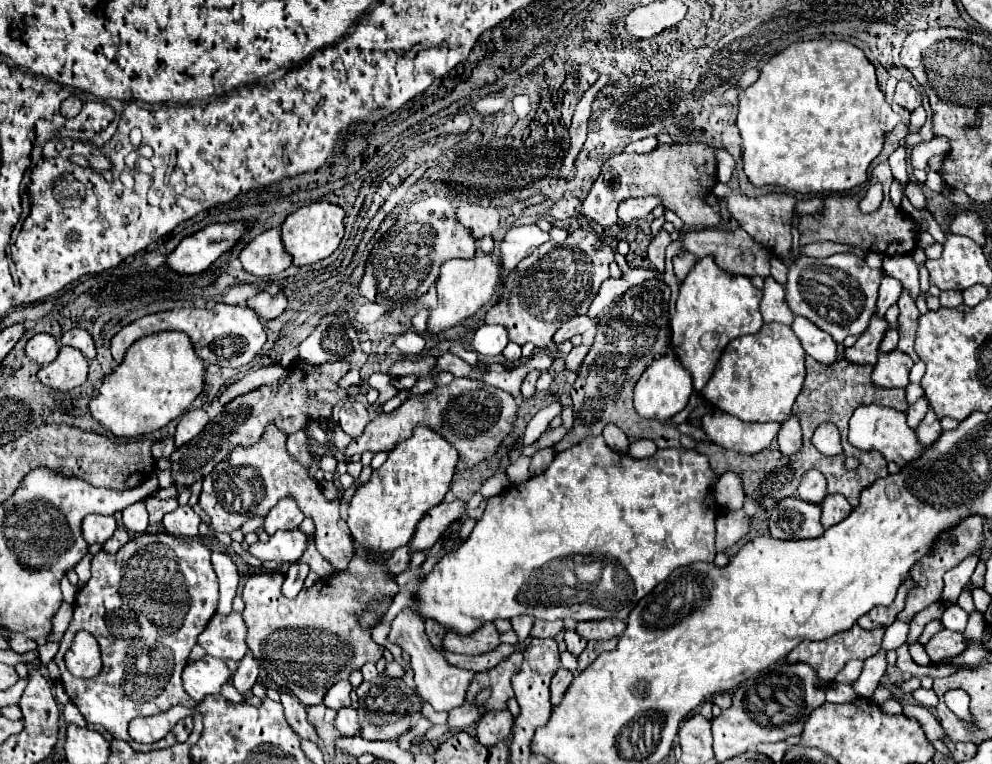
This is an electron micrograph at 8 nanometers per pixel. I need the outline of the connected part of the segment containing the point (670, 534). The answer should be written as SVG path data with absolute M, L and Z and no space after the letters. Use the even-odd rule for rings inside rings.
M590 437L572 449L566 449L556 455L556 459L548 465L548 469L536 477L530 477L526 483L512 485L500 495L494 495L488 499L486 511L482 519L476 523L470 537L452 553L446 553L438 565L434 565L434 571L418 581L416 595L414 595L414 607L410 607L414 613L418 613L422 619L434 619L444 629L450 629L458 635L470 635L482 623L496 621L496 619L512 619L516 615L530 615L534 619L544 621L558 621L558 619L572 619L572 621L588 621L588 619L628 619L628 613L634 609L634 605L648 595L660 581L664 581L676 567L690 565L696 561L712 561L716 555L714 547L714 519L716 519L716 501L710 493L710 481L714 479L714 473L708 465L708 459L690 449L658 449L648 459L632 459L626 453L612 451L602 437ZM606 559L606 575L596 577L594 581L584 581L576 575L578 565L592 565L600 563L604 565Z

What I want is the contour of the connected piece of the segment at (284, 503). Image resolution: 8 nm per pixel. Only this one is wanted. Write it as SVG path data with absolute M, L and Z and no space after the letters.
M280 499L268 513L266 521L264 521L264 531L268 531L268 535L274 535L280 529L296 529L304 515L300 511L300 507L296 507L298 503L294 503L294 499Z

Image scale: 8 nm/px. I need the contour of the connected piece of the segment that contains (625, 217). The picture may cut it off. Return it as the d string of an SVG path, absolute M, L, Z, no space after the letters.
M636 197L636 199L624 199L618 207L618 217L624 223L630 223L632 219L642 219L646 217L652 209L662 205L662 199L658 197Z

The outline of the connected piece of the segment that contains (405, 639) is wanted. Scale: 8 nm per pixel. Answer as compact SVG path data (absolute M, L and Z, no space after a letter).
M402 611L396 615L396 619L392 621L390 633L388 633L388 641L396 643L402 651L406 651L412 657L412 669L414 669L414 683L418 687L418 693L422 695L422 699L426 699L436 711L450 711L458 705L464 703L466 699L466 691L474 679L474 671L466 671L466 669L458 669L454 665L450 665L428 641L426 633L424 633L424 621L414 615L412 611Z

